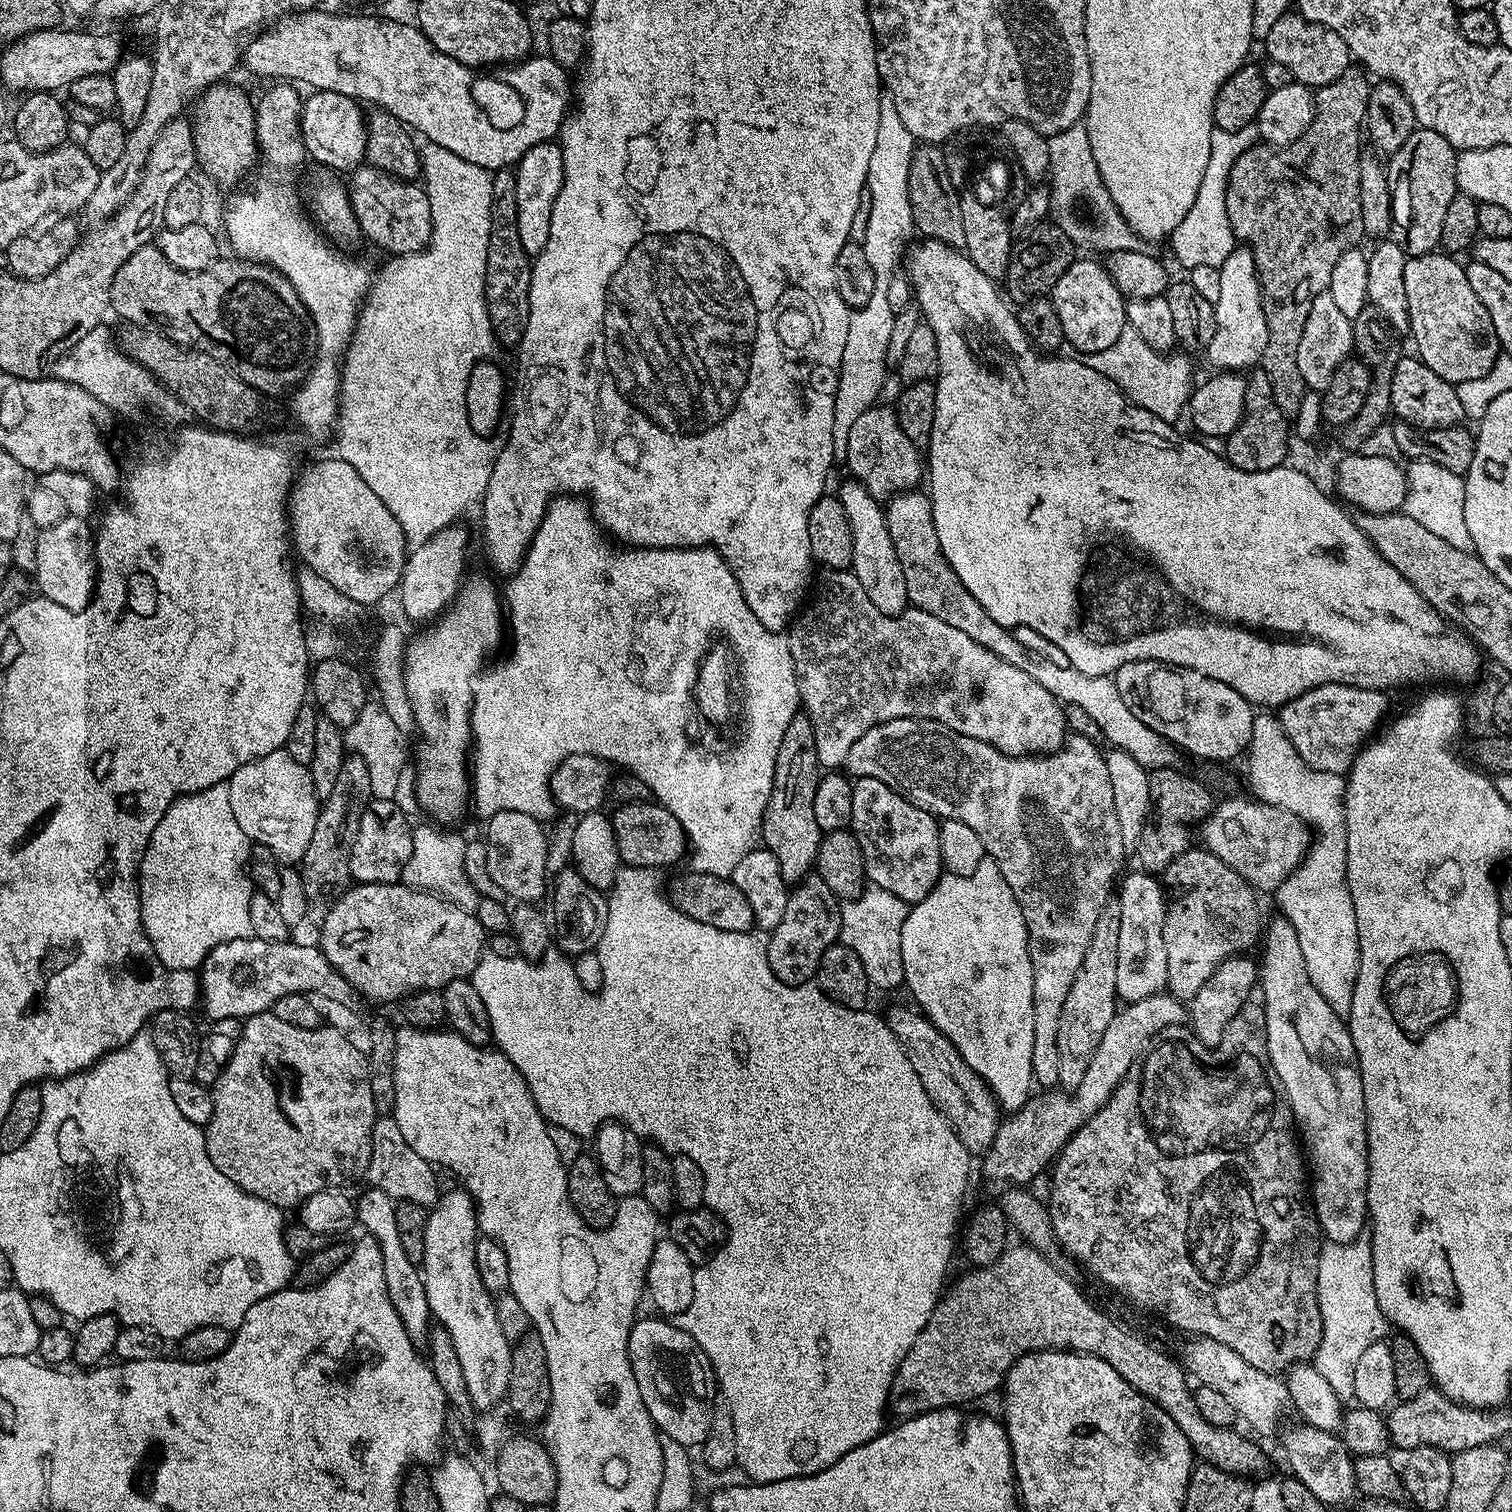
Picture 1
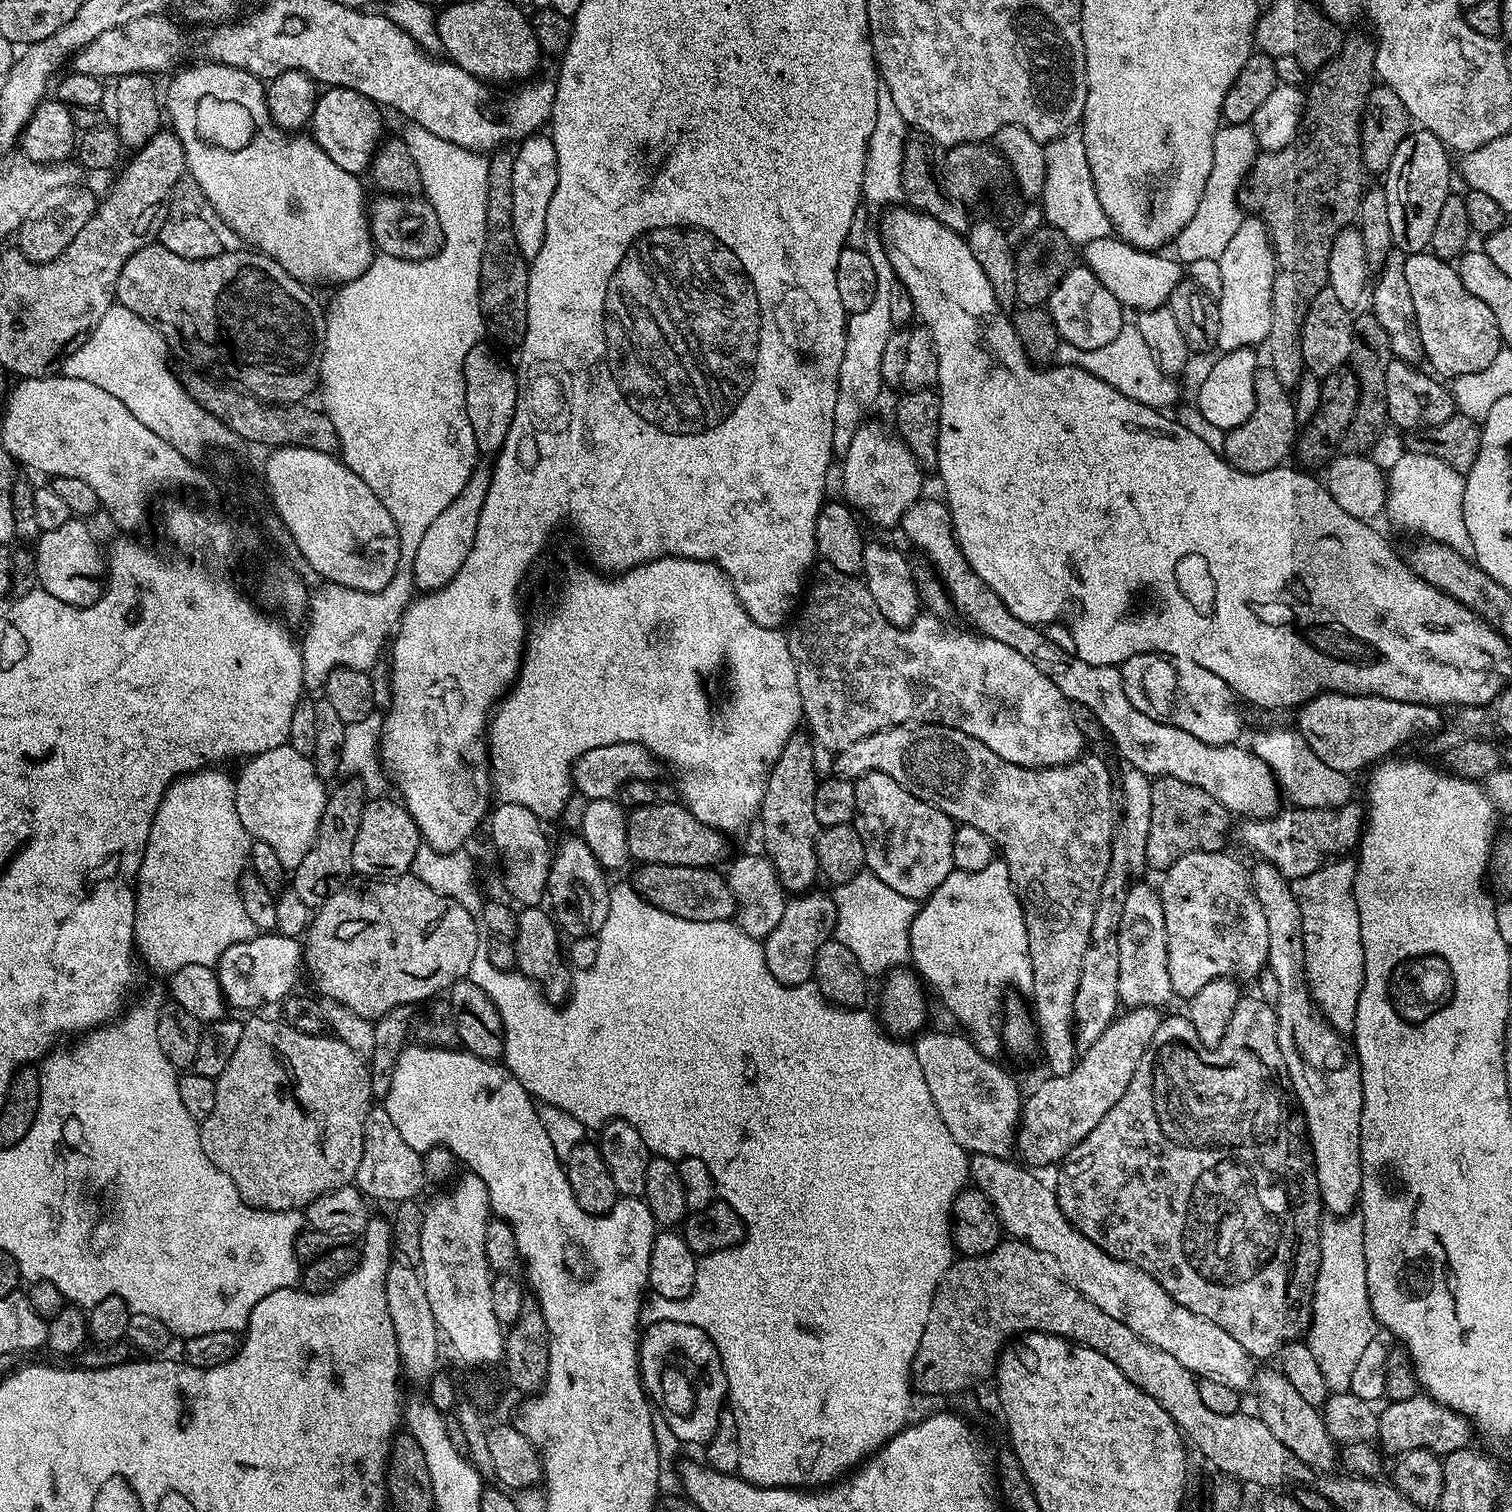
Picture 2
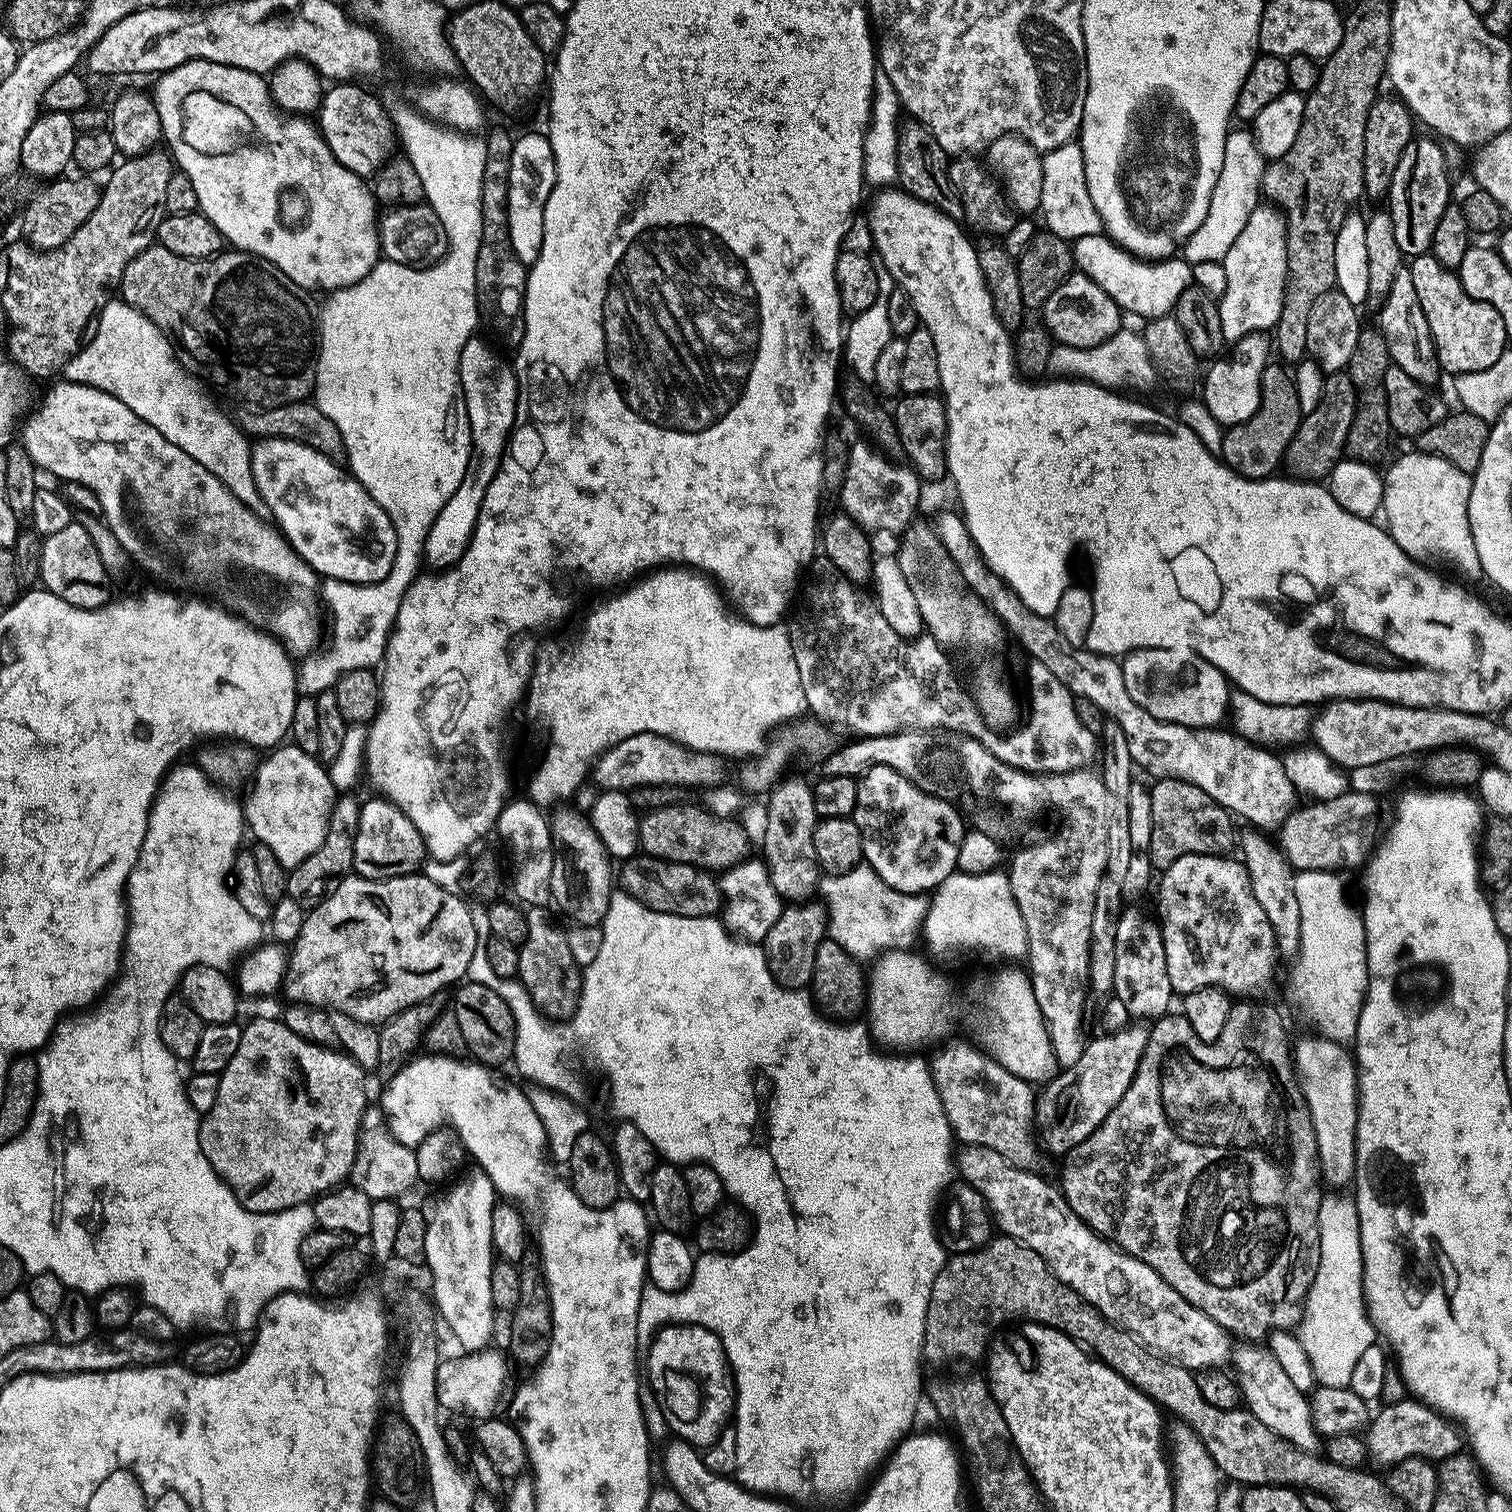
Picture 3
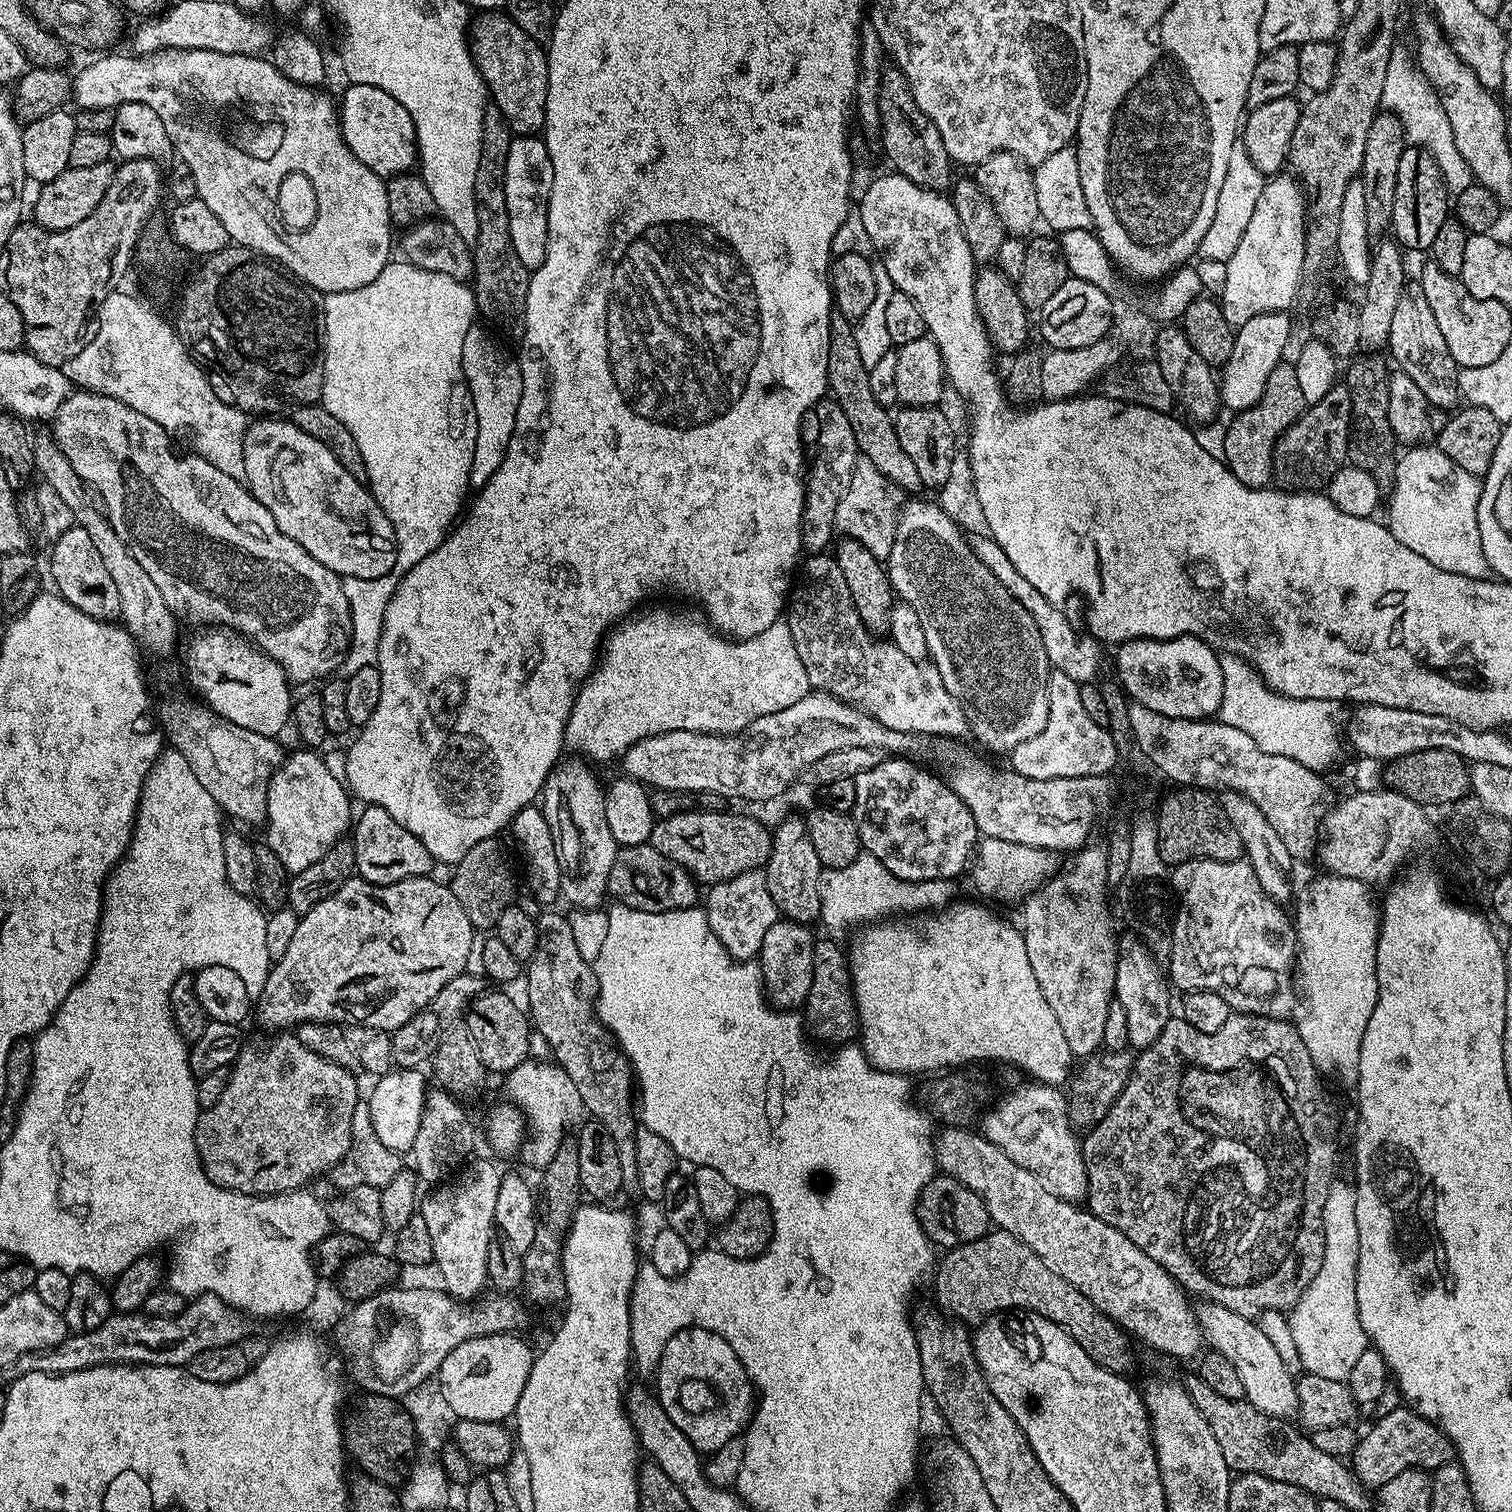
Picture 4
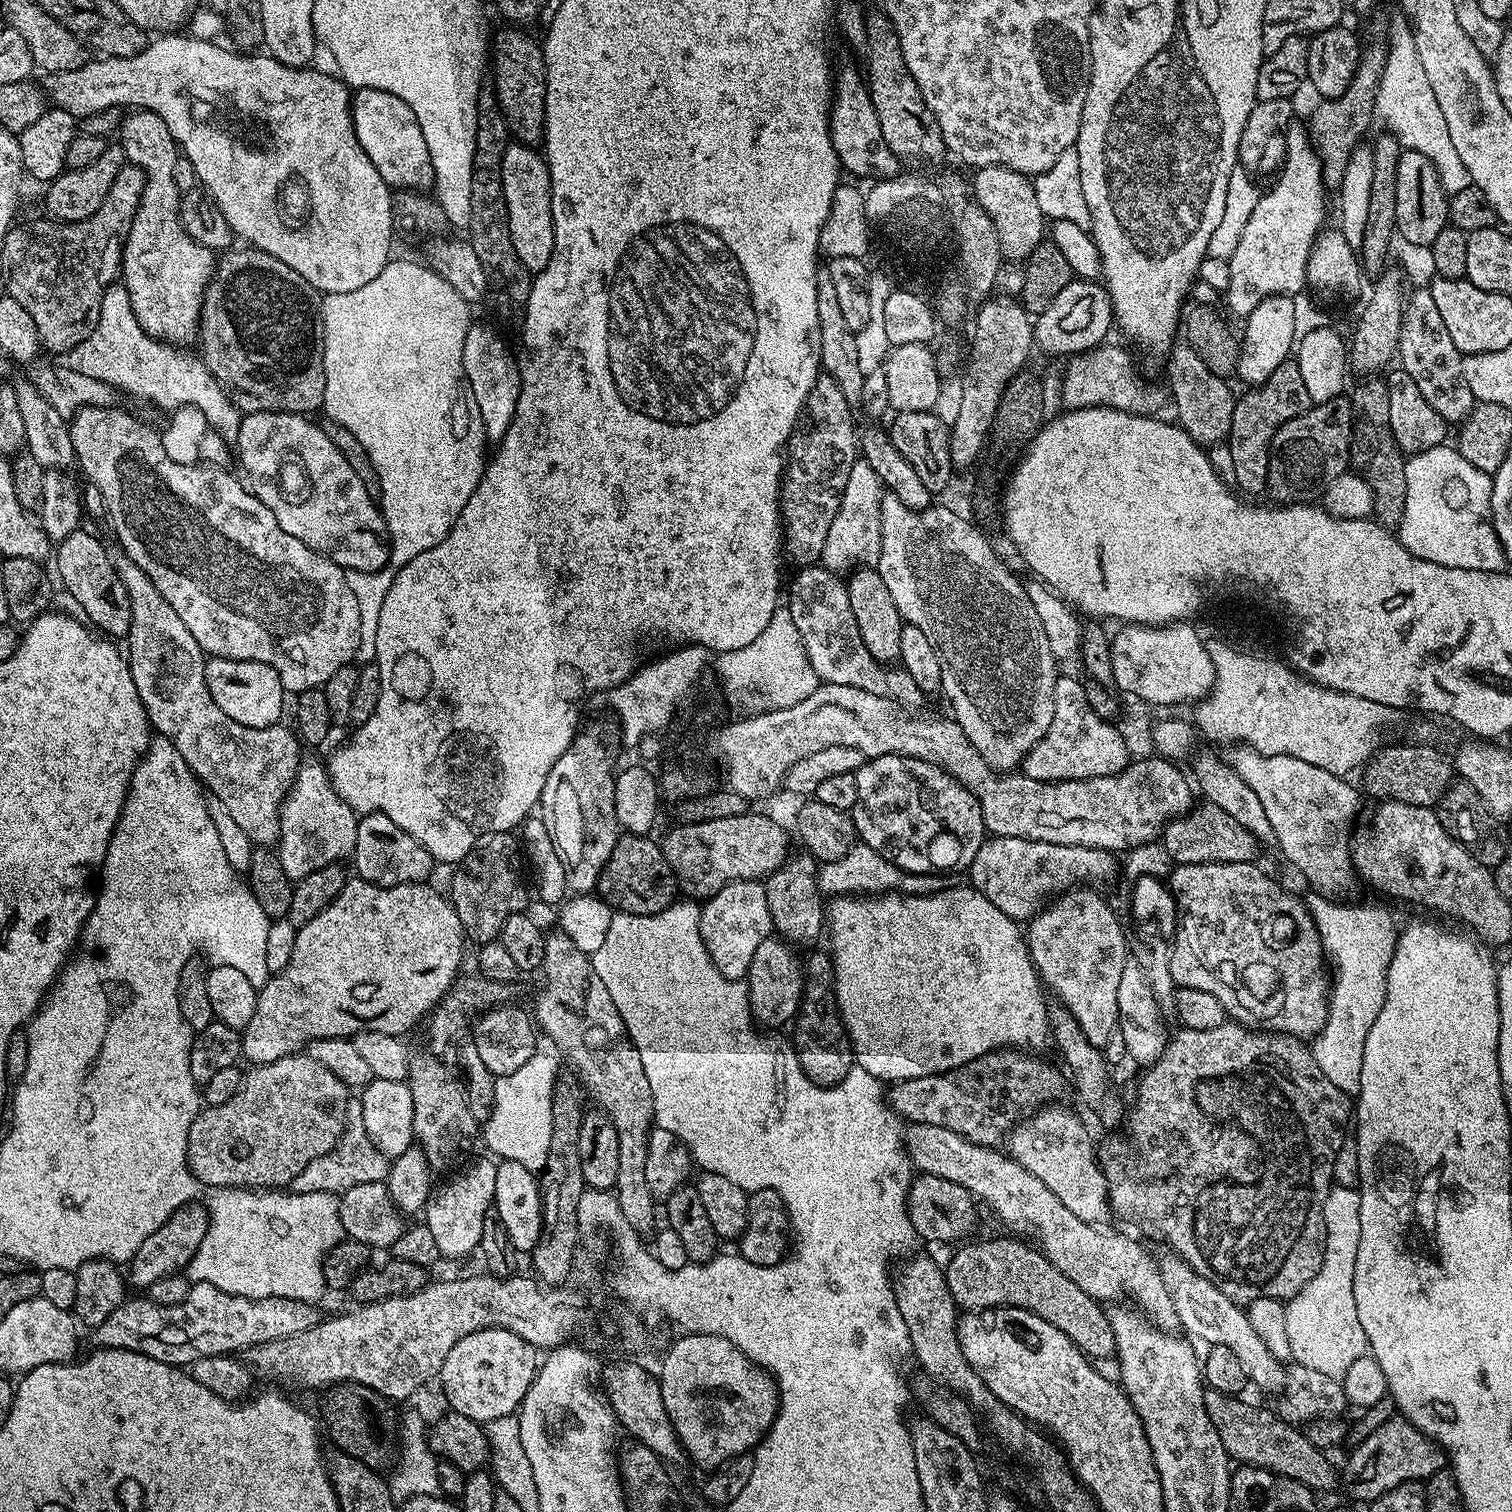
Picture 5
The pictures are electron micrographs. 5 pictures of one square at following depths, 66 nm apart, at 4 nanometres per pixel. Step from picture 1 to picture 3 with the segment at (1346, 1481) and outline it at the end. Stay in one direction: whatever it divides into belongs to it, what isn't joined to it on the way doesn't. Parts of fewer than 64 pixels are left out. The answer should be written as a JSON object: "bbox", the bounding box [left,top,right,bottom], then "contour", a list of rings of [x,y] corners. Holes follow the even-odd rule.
{"bbox":[1230,1342,1322,1452],"contour":[[[1244,1342],[1241,1348],[1233,1347],[1230,1352],[1231,1363],[1233,1365],[1236,1363],[1234,1372],[1238,1377],[1243,1407],[1252,1412],[1254,1418],[1258,1418],[1258,1422],[1262,1422],[1262,1426],[1270,1426],[1270,1430],[1274,1434],[1286,1438],[1291,1444],[1301,1448],[1303,1452],[1316,1452],[1321,1447],[1322,1440],[1312,1424],[1312,1406],[1309,1397],[1290,1382],[1288,1375],[1282,1370],[1281,1363],[1271,1350],[1267,1346],[1259,1348],[1256,1344],[1259,1343]]]}

